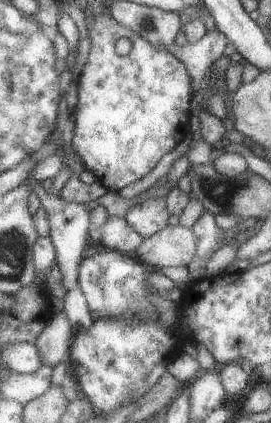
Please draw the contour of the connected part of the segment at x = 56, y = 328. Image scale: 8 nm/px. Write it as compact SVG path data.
M65 312L54 313L35 344L40 350L42 365L54 369L59 366L60 362L66 359L76 333Z

